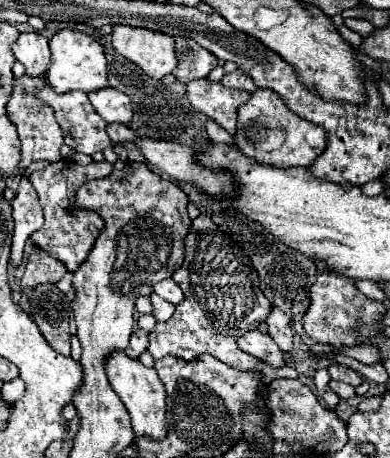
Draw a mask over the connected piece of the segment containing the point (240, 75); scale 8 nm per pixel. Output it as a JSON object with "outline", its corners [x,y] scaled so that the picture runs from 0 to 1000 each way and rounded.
{"outline":[[[618,151],[577,164],[577,168],[567,172],[567,186],[592,190],[592,194],[623,194],[623,199],[638,199],[638,203],[649,203],[649,199],[659,194],[654,181],[649,181],[649,172],[644,172],[638,164],[628,164]]]}

